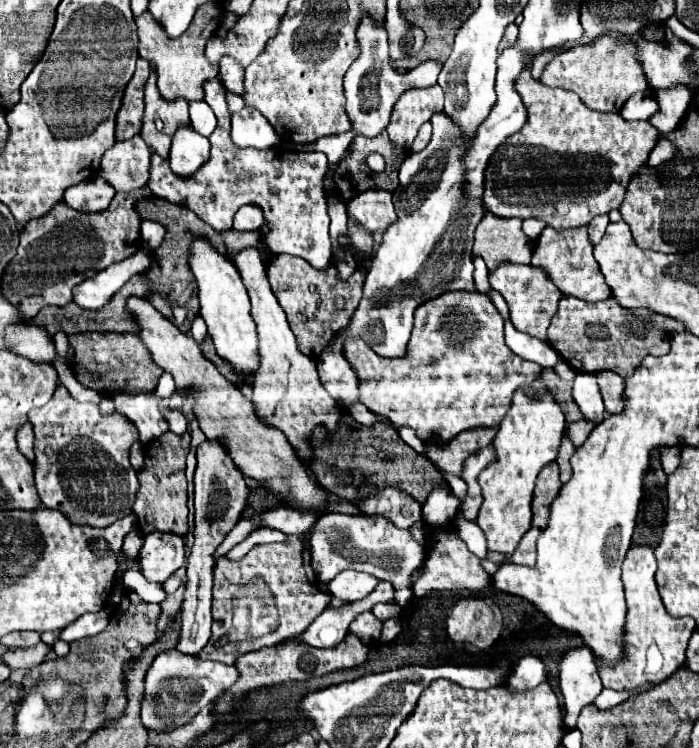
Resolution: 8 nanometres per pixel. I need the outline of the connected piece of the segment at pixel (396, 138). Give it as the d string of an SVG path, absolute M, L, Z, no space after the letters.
M430 86L430 88L418 88L418 90L408 90L398 98L392 110L390 118L390 140L398 146L410 148L420 126L424 122L430 122L430 118L444 106L444 94L442 88Z

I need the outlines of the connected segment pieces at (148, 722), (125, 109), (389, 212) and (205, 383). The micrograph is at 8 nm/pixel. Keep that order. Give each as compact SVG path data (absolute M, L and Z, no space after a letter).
M176 648L160 652L150 664L146 676L146 688L140 706L142 726L150 732L166 732L188 724L210 700L216 700L226 688L238 680L238 670L222 662L202 662L198 658L186 658Z
M140 58L136 64L136 72L128 82L122 98L122 106L116 116L116 140L128 140L138 134L144 114L144 84L150 74L148 60Z
M370 190L358 194L348 202L348 214L356 218L366 230L374 234L382 234L390 222L394 222L394 204L392 194L386 190Z
M128 298L128 310L134 314L138 326L142 328L140 338L148 346L154 362L174 376L176 388L182 390L182 386L188 384L196 388L190 390L190 394L196 394L194 398L198 398L198 410L194 410L194 414L200 422L202 432L208 440L220 440L220 444L226 448L228 456L244 476L250 476L260 484L286 494L292 506L300 510L316 510L326 504L324 490L314 482L314 478L310 478L298 458L294 458L286 436L280 430L270 430L270 426L262 426L262 422L254 418L254 406L250 406L238 386L226 380L216 370L216 366L204 358L200 346L194 342L192 336L180 332L144 298Z

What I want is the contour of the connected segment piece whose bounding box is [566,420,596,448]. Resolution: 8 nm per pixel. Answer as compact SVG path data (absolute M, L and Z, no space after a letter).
M578 420L578 422L572 422L572 424L570 424L570 428L568 428L566 434L572 438L574 446L580 448L580 446L588 440L590 432L594 430L594 426L596 426L596 424L592 424L592 422L588 422L588 420Z

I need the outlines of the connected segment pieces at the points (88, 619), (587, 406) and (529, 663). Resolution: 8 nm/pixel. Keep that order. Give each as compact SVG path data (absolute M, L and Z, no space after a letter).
M102 608L96 614L84 614L78 622L72 622L64 632L60 632L58 638L70 644L78 638L100 634L108 626L108 620L110 620L110 610L108 608Z
M576 374L572 394L584 418L594 422L600 422L604 418L604 404L602 404L602 396L594 374Z
M524 656L516 666L516 670L512 672L512 676L506 680L506 684L516 692L530 690L532 686L542 684L546 676L548 676L548 670L538 656Z

